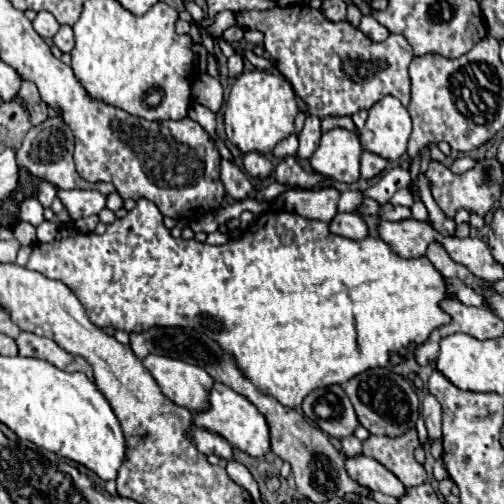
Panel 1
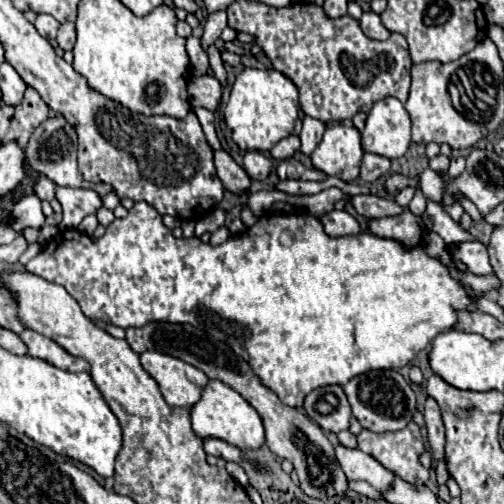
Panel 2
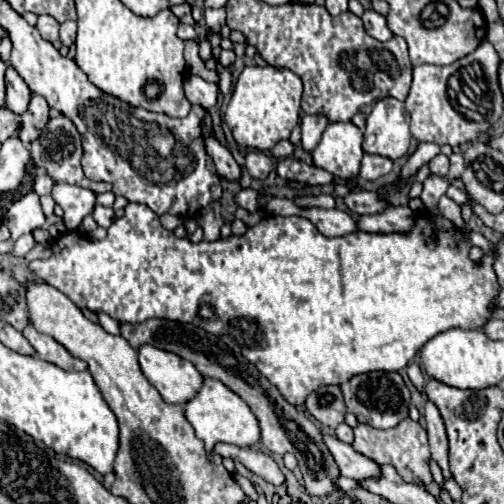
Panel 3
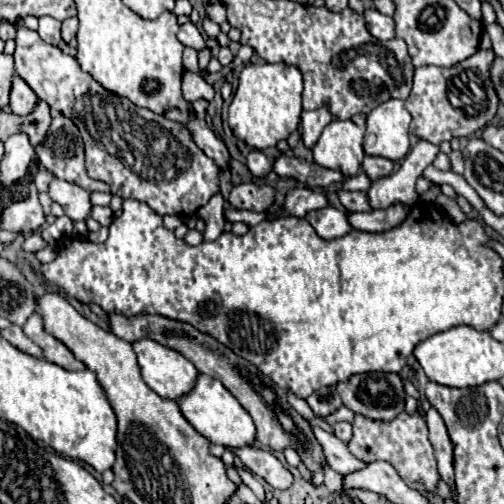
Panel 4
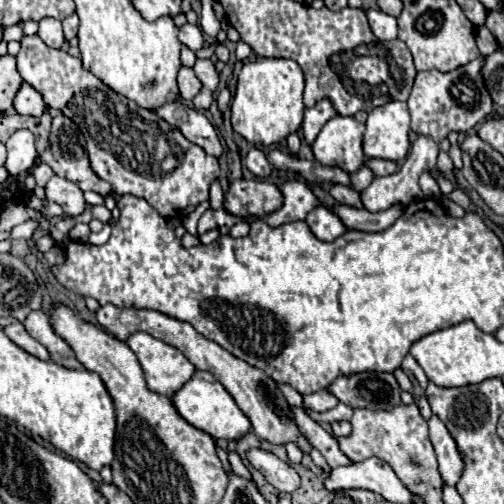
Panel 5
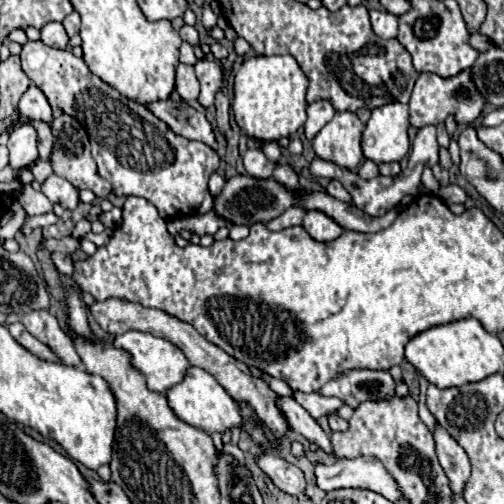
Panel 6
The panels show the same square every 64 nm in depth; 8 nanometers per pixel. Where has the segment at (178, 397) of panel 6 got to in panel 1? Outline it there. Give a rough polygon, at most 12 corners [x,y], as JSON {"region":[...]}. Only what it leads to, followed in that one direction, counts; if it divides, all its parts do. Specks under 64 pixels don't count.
{"region":[[222,382],[196,428],[226,438],[250,456],[270,450],[266,418]]}

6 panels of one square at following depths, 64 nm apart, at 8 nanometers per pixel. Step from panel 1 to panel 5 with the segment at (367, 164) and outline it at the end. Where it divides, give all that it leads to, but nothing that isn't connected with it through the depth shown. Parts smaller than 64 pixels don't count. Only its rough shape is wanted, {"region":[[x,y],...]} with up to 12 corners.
{"region":[[366,160],[374,176],[390,176],[396,172],[396,162]]}

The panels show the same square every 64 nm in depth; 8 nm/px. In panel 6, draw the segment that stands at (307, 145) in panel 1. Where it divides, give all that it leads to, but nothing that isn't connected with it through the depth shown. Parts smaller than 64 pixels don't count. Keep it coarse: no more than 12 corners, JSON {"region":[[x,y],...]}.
{"region":[[328,100],[308,106],[304,124],[312,140],[336,114]]}

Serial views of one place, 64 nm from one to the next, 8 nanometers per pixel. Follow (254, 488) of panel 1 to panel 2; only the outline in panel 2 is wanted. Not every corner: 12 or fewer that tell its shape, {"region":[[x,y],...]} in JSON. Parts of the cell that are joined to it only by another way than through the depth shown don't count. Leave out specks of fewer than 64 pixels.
{"region":[[226,462],[226,470],[230,472],[238,484],[246,486],[244,470],[236,462]]}

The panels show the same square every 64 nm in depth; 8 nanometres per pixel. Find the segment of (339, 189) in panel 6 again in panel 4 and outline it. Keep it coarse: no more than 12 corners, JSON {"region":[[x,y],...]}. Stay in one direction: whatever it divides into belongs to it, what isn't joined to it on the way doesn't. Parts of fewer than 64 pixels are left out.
{"region":[[340,188],[342,206],[350,212],[368,212],[366,192]]}

